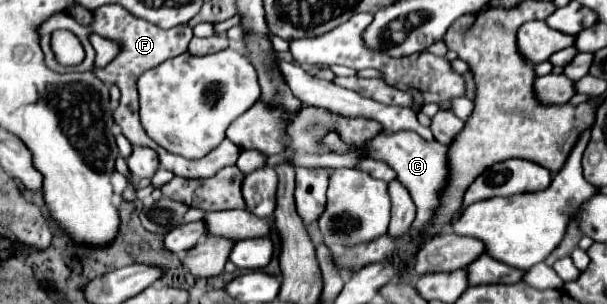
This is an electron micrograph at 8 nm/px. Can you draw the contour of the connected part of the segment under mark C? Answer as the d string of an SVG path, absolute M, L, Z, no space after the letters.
M331 131L321 139L321 145L325 145L325 153L347 155L347 153L359 151L365 159L379 159L379 161L387 163L397 173L397 179L409 189L409 193L417 205L417 219L413 221L411 231L417 233L425 223L429 223L429 219L433 217L433 209L437 209L437 205L439 205L437 193L441 191L441 187L445 183L445 175L447 175L447 167L445 167L447 145L441 145L437 141L425 141L413 131L397 131L397 133L381 131L373 139L365 141L363 145L345 143L339 133Z

